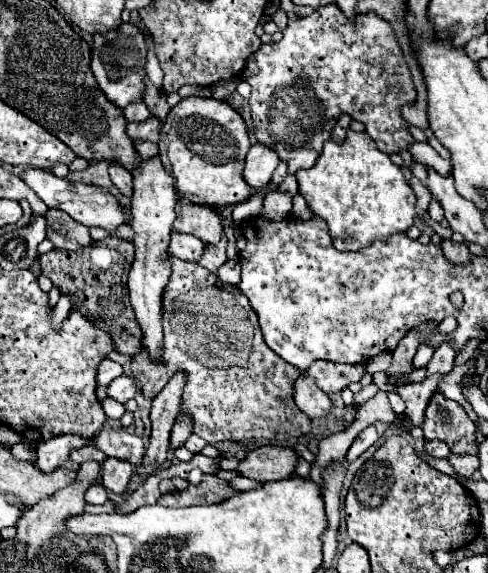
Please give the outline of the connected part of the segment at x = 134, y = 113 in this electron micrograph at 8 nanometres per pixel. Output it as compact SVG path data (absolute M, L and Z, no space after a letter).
M134 103L134 105L128 105L124 109L124 115L126 115L128 121L138 121L140 123L140 121L146 121L150 117L150 111L146 109L144 103Z

